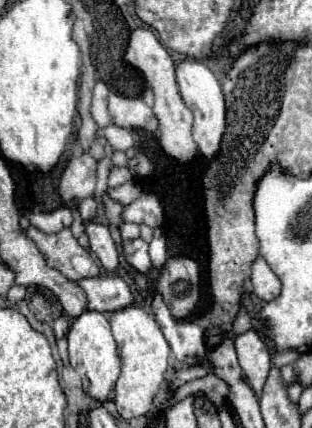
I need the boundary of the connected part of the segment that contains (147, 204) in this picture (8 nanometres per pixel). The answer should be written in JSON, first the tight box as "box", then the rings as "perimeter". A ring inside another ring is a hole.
{"box":[122,193,163,227],"perimeter":[[[143,193],[139,199],[125,205],[122,218],[125,222],[137,225],[145,223],[149,227],[159,227],[163,223],[163,209],[153,193]]]}

